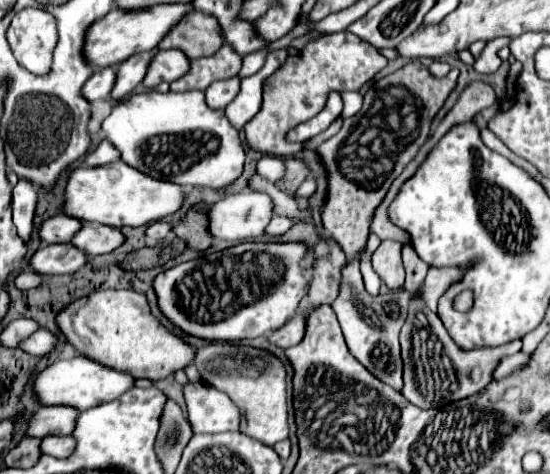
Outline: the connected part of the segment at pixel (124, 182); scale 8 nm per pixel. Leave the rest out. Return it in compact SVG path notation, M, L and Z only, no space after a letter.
M113 161L101 167L77 167L69 171L61 213L85 223L99 223L121 229L159 221L175 213L181 203L183 191L175 183L147 177L145 173L137 173L137 169L123 165L123 161Z

